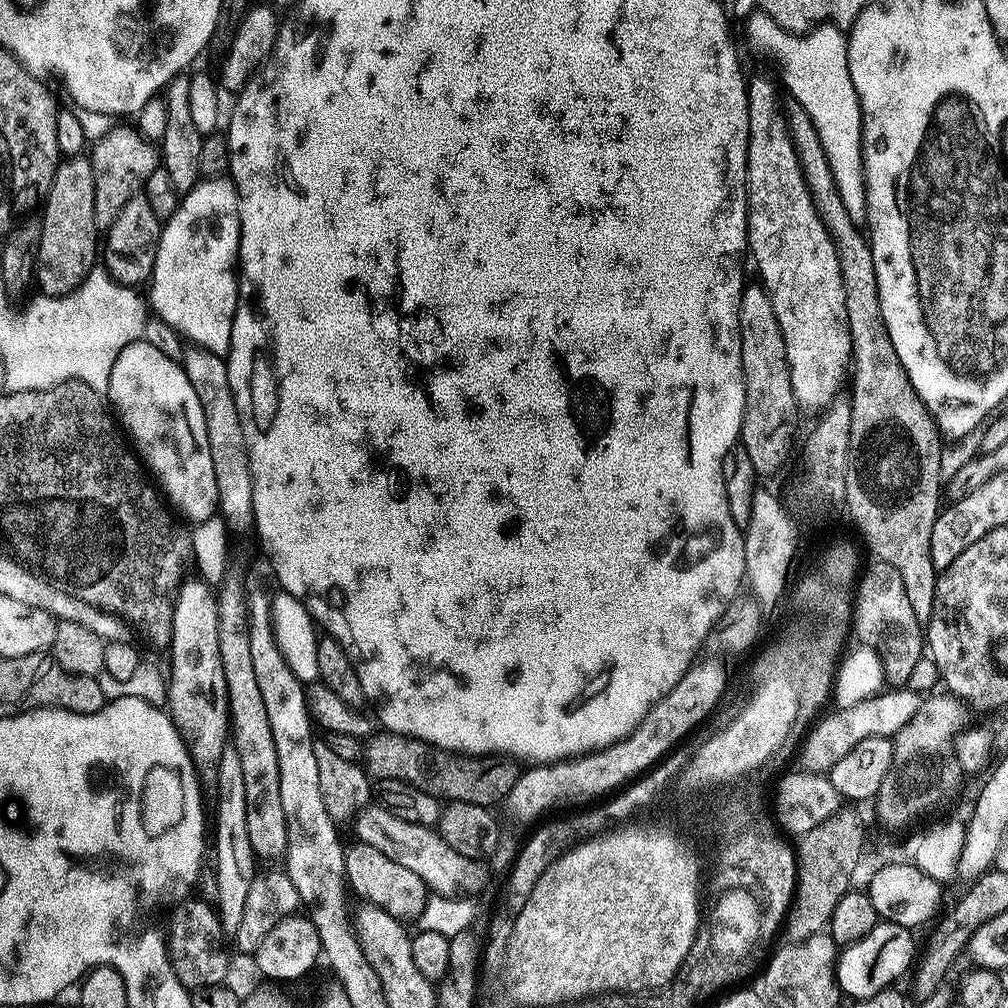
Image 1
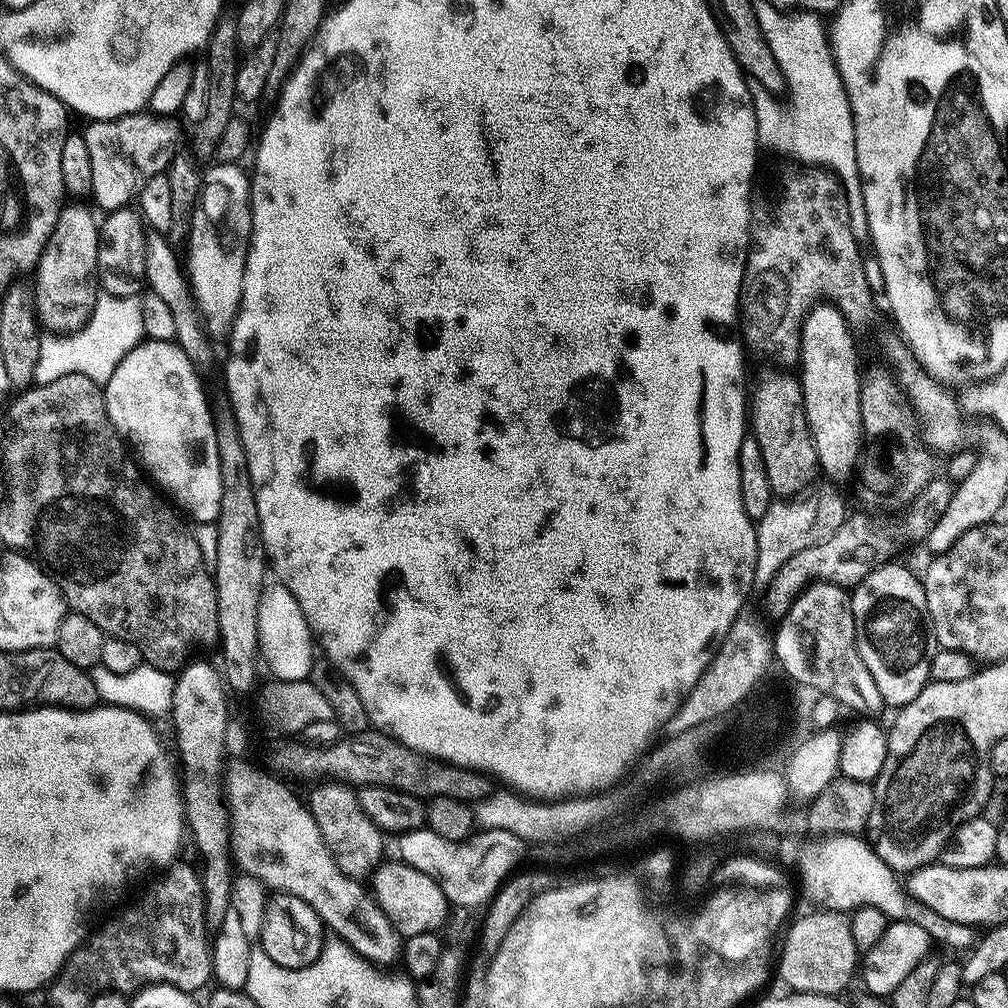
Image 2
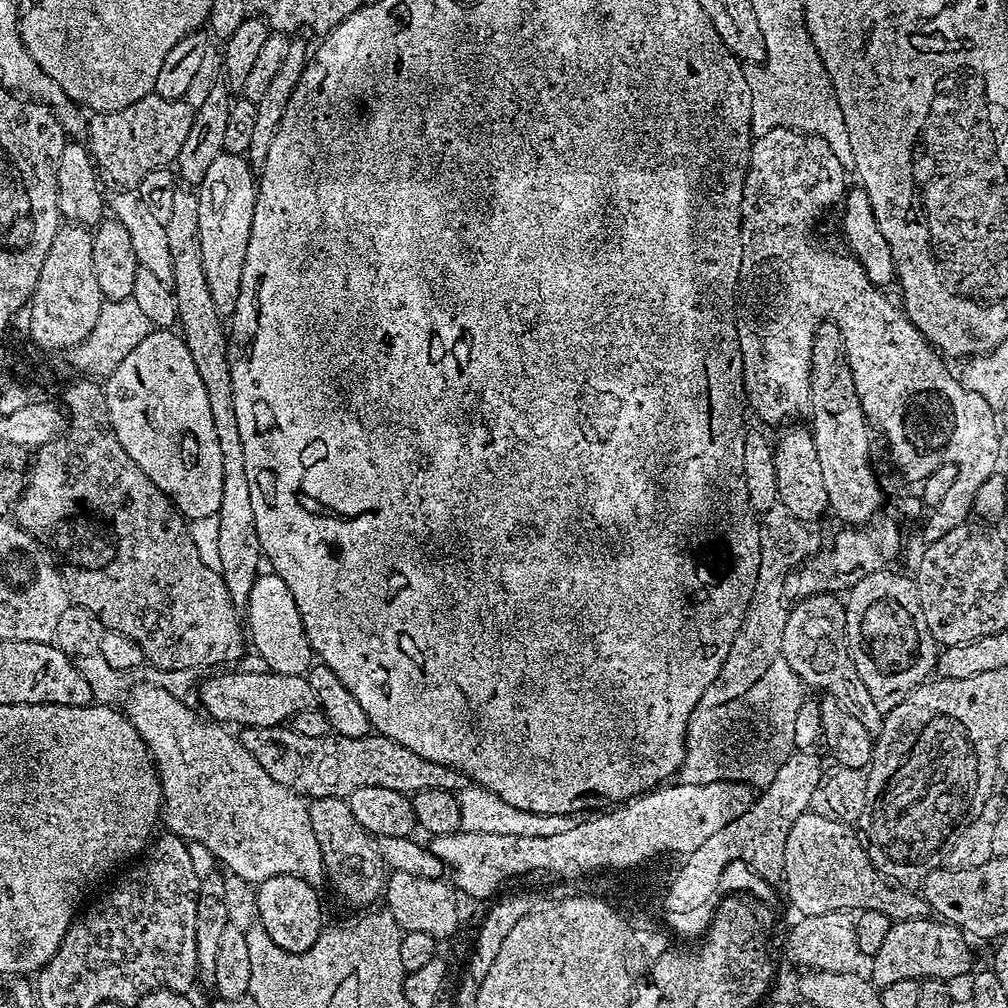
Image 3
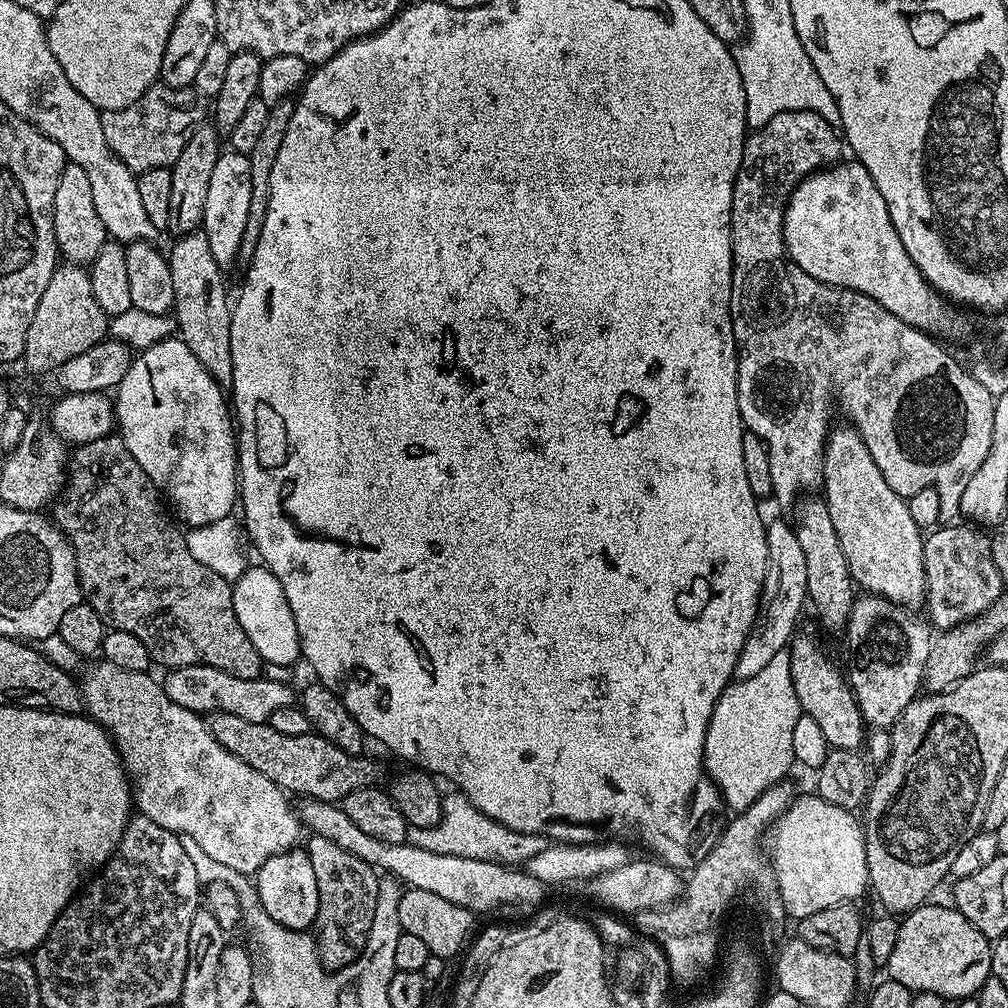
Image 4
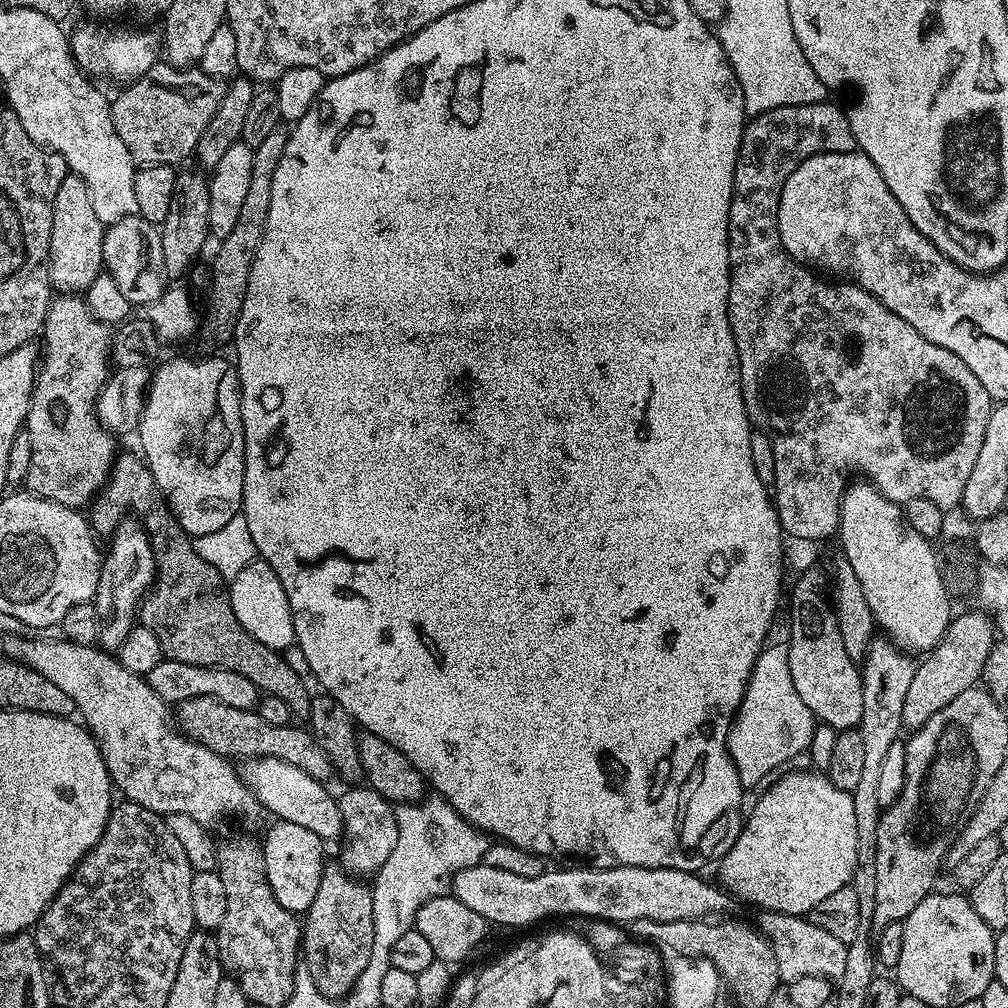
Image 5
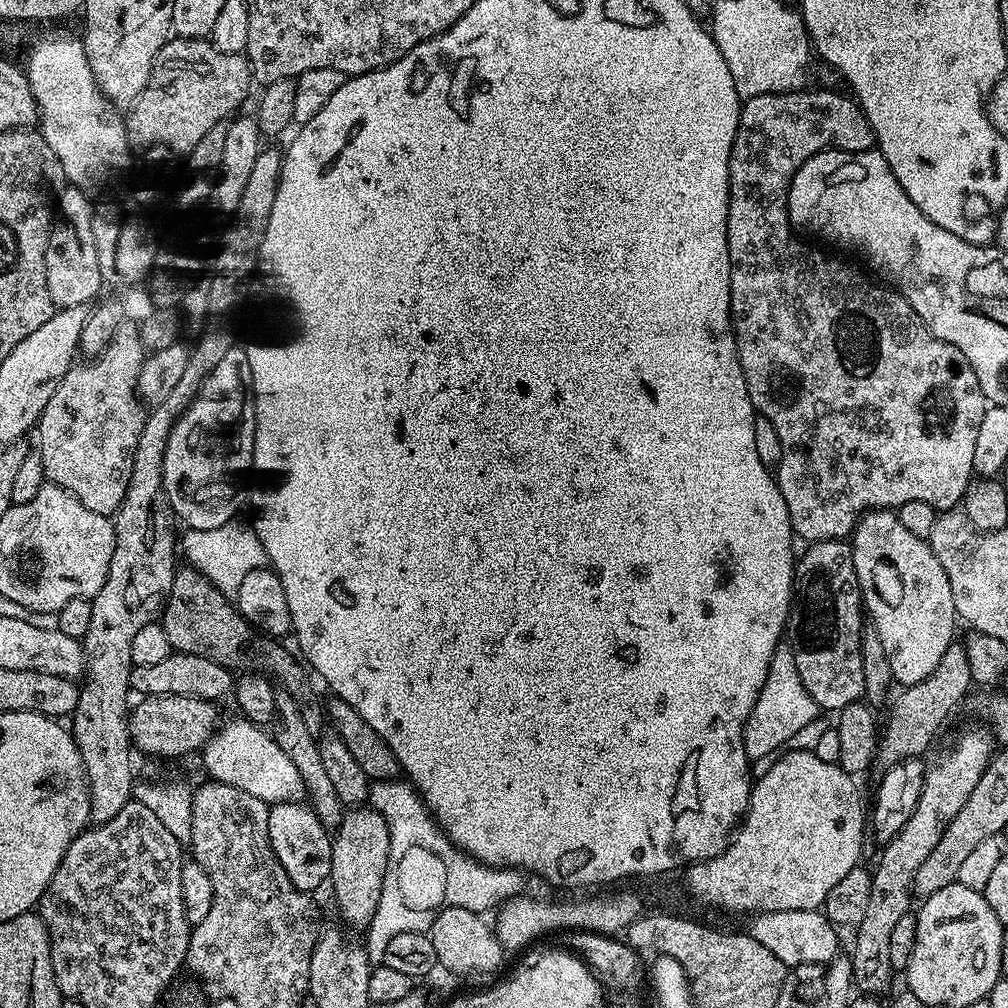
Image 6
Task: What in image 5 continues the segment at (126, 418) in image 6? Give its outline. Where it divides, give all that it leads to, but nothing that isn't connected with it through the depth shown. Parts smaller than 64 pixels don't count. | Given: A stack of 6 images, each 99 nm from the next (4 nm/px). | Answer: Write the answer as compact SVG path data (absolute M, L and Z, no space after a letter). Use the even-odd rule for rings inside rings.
M60 294L48 307L42 329L43 340L48 349L45 352L43 349L42 359L38 364L36 385L32 391L32 401L26 421L33 459L26 488L33 496L41 496L67 508L80 510L91 505L107 485L112 464L118 455L117 437L101 425L96 417L97 393L107 383L110 375L112 336L109 325L102 324L98 318L94 318L83 295Z

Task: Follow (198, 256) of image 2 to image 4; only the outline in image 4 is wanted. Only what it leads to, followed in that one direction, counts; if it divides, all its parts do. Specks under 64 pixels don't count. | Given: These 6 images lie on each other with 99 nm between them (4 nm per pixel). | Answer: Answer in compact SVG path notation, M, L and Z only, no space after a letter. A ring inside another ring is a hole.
M221 151L218 162L214 162L214 170L210 174L210 191L206 193L206 210L202 230L206 234L206 242L210 242L210 250L214 254L214 262L222 270L228 270L238 260L242 234L246 230L246 218L250 214L250 162L241 152Z

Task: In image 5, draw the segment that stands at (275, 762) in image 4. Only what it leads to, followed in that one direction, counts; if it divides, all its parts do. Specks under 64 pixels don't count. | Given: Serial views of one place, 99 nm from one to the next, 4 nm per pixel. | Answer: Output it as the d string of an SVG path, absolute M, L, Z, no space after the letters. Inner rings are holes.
M203 696L190 698L179 704L174 712L178 727L188 739L214 750L214 754L225 758L235 758L243 762L258 756L266 758L282 758L282 762L290 762L290 766L298 766L298 770L306 770L310 778L321 782L333 779L330 758L318 746L307 727L270 726L266 718L260 716L259 711L247 708L238 710L238 706L226 706L226 702L218 702L218 698Z

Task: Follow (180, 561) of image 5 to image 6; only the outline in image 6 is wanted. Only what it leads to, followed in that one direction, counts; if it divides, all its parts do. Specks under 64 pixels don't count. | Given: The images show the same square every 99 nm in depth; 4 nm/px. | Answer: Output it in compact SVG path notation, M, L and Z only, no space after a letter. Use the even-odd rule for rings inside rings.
M191 566L177 567L172 589L168 591L162 609L162 623L166 638L170 638L170 646L175 651L194 654L198 658L210 658L229 670L243 669L245 660L248 666L267 674L294 698L294 706L298 706L298 714L302 714L302 722L306 722L306 730L310 730L312 736L319 737L325 731L326 708L322 700L320 704L320 696L312 685L313 677L309 669L295 655L292 657L280 645L283 643L279 639L253 631L235 603L214 587L198 569Z

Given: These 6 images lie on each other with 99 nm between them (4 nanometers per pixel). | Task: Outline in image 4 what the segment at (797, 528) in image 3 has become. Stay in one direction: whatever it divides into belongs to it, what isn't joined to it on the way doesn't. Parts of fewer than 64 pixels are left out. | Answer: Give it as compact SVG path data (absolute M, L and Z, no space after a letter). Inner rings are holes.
M769 519L766 524L766 578L760 596L760 612L754 626L742 646L742 654L736 663L737 681L748 679L757 674L769 663L778 651L787 649L797 631L796 623L800 620L800 611L808 600L806 586L806 557L802 545L798 543L798 534L791 523L784 520Z

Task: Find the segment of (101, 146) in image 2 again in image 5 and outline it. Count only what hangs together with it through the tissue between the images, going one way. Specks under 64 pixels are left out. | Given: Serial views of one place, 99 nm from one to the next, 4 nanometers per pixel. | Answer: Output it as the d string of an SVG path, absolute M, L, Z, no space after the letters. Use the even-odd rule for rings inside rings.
M158 62L146 70L137 80L131 81L128 88L117 100L111 101L114 130L118 130L118 138L126 142L126 150L130 150L137 165L171 164L179 165L195 153L198 138L202 138L202 130L206 130L210 118L214 118L214 110L218 110L218 102L222 102L225 85L210 74L200 71L199 67L176 67L169 62Z

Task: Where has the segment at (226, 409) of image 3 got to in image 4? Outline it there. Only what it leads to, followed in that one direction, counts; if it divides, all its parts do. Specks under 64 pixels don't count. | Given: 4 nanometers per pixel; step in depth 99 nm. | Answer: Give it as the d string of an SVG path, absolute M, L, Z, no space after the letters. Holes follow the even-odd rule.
M203 230L188 232L184 236L175 237L171 241L172 249L167 249L168 265L170 266L170 279L174 281L174 302L172 303L172 312L174 313L174 328L178 333L178 338L182 342L186 342L186 346L190 346L190 354L194 354L194 358L198 358L198 362L202 362L202 366L213 376L221 386L228 386L232 383L232 375L234 374L234 362L230 358L230 322L232 321L232 304L230 296L228 300L228 288L224 285L225 273L218 266L218 262L214 262L214 254L210 250L210 242L206 242L206 234Z

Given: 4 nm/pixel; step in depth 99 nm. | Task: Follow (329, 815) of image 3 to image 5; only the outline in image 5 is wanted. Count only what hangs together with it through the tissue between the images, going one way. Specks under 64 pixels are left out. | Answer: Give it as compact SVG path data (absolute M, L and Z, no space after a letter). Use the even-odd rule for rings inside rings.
M325 863L322 882L318 882L318 894L314 894L314 902L310 902L302 920L302 967L308 971L310 978L314 978L314 986L318 986L323 996L344 998L352 991L352 985L362 970L366 970L374 950L375 921L371 887L347 872L343 864Z

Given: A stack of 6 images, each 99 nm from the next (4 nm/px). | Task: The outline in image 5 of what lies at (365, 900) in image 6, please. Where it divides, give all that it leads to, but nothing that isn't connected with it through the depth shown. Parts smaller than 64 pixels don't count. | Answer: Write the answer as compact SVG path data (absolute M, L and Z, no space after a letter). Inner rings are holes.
M352 786L339 793L338 803L342 814L342 845L339 863L357 878L372 878L384 865L398 842L398 822L392 801L367 786Z

